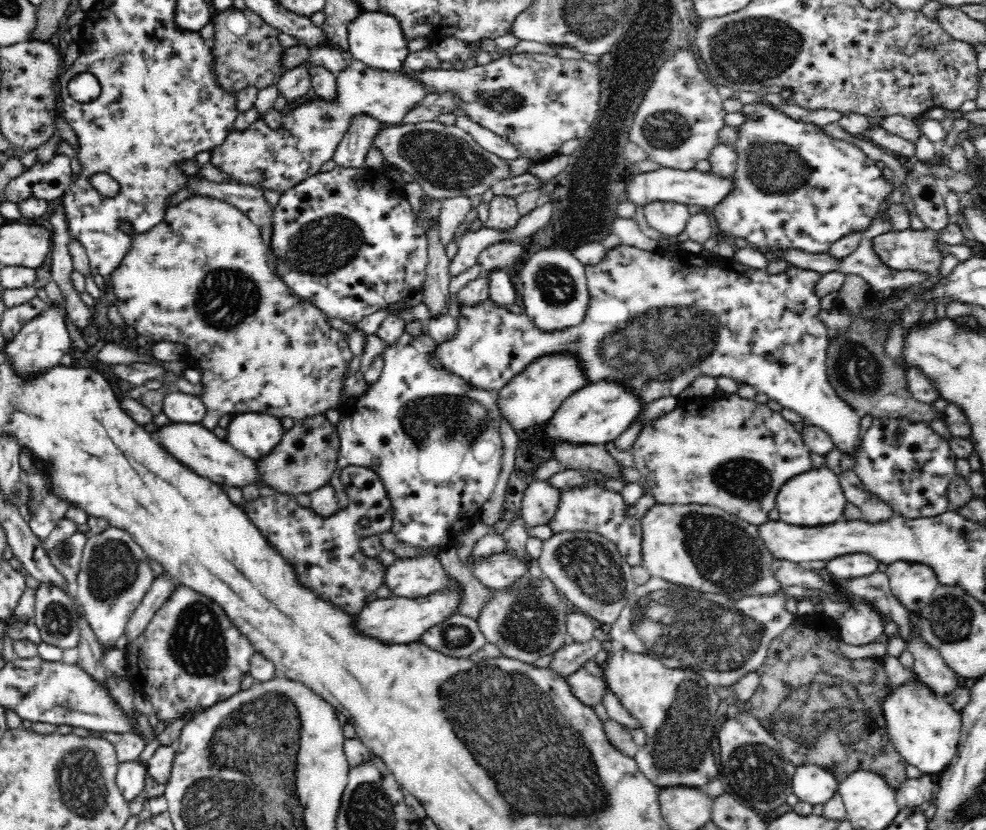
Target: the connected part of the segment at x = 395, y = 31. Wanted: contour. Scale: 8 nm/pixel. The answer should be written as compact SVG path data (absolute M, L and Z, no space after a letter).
M382 12L362 13L348 24L348 52L351 58L383 71L400 70L408 56L406 39L400 22Z

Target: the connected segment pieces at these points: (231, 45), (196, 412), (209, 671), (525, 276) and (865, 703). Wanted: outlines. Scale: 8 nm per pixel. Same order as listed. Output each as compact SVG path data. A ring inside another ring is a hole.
M234 7L230 9L220 11L216 13L214 18L215 38L211 42L211 49L215 56L215 75L218 84L228 92L238 92L242 88L246 88L248 84L256 85L256 88L264 88L270 86L270 84L277 84L280 74L280 55L282 54L283 48L278 43L279 30L270 27L265 23L258 14L255 14L252 10L245 9L243 11L238 10ZM234 14L242 14L246 18L246 34L234 34L234 30L230 28L227 19Z
M177 389L165 394L161 411L170 423L197 424L201 423L206 414L206 409L197 396L184 394Z
M178 585L154 613L144 632L127 648L125 677L136 691L149 698L159 720L169 720L171 723L186 714L200 713L240 691L243 676L249 672L250 659L255 653L250 640L217 602L188 586Z
M561 248L539 249L520 272L524 315L536 329L551 333L579 325L586 316L590 298L585 264Z
M808 607L798 613L792 624L769 644L762 666L755 671L760 682L754 694L740 708L755 716L775 737L783 752L783 759L793 765L820 765L832 773L838 782L858 770L879 774L894 789L905 780L907 763L887 736L882 714L882 700L890 692L888 675L880 660L848 659L838 649L841 635L837 621Z

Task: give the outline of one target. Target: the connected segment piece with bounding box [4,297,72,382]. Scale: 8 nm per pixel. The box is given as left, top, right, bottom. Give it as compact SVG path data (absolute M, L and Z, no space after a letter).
M63 297L63 304L48 301L46 308L26 322L20 332L6 343L4 351L15 376L23 382L30 382L30 379L42 376L50 372L52 368L60 366L60 361L63 356L68 355L70 344L72 344L66 328L67 319L65 297Z

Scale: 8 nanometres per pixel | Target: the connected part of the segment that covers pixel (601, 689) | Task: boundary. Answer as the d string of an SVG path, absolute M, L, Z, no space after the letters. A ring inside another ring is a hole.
M586 667L578 669L567 676L572 692L588 706L600 704L607 693L608 686L604 678L594 676Z

